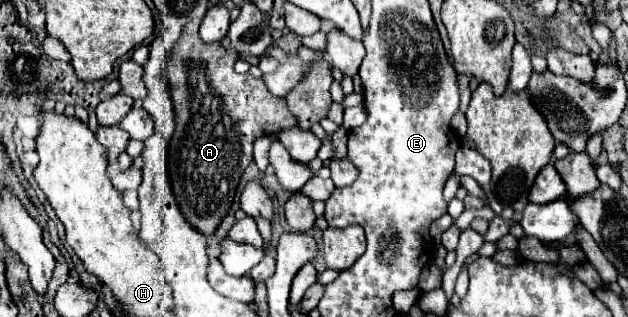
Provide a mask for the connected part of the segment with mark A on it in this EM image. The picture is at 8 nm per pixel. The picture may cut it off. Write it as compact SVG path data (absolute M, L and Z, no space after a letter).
M182 33L178 45L174 45L174 53L170 53L170 61L166 61L166 79L176 113L176 131L168 145L168 175L182 215L204 235L212 235L220 221L228 215L240 177L252 163L254 139L274 135L296 125L296 117L288 111L286 101L274 97L262 79L256 79L250 73L236 73L236 61L238 53L226 51L222 43L206 45L198 33Z

